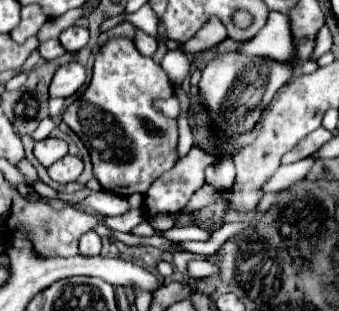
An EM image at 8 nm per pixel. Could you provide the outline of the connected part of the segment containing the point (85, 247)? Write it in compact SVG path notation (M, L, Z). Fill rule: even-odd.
M88 231L80 237L80 253L82 255L100 255L102 241L94 231Z

